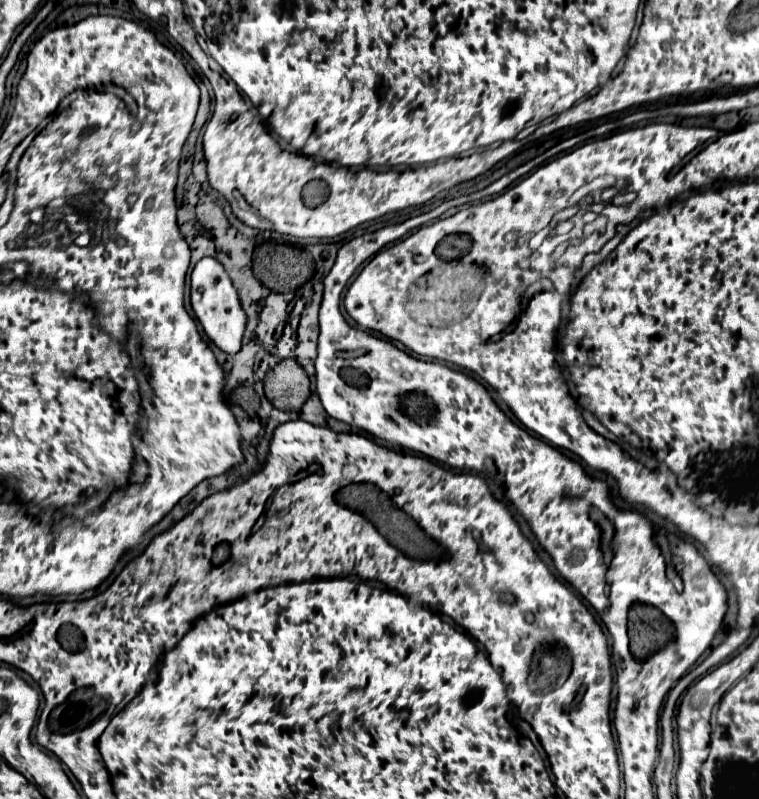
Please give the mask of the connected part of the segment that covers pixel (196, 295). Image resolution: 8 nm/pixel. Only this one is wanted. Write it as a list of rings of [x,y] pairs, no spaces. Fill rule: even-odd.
[[[204,257],[192,269],[192,275],[190,275],[190,301],[192,301],[194,315],[200,321],[204,333],[210,337],[210,341],[218,349],[222,349],[224,353],[232,353],[232,355],[238,353],[242,333],[244,333],[244,327],[246,327],[246,315],[240,307],[238,293],[232,287],[230,277],[226,275],[226,271],[222,269],[222,265],[216,259]]]

